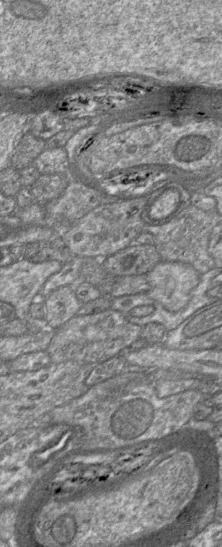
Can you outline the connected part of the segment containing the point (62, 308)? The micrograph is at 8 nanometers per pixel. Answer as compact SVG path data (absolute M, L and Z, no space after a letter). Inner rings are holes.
M63 286L43 299L44 321L48 328L57 330L78 314L83 305L77 298L74 286Z

